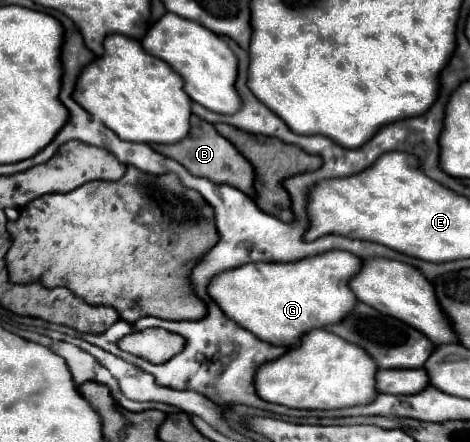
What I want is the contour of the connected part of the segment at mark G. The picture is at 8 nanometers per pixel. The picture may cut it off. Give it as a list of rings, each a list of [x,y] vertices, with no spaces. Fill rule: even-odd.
[[[342,250],[298,260],[296,264],[244,264],[244,268],[216,276],[208,286],[208,294],[220,302],[226,316],[232,316],[232,320],[260,340],[274,346],[296,348],[310,330],[340,324],[340,320],[354,312],[358,298],[348,284],[360,270],[362,260]]]

